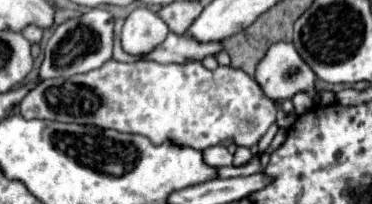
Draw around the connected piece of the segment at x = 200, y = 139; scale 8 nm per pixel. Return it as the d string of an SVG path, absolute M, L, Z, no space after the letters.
M110 59L100 69L70 79L40 81L20 101L20 115L24 119L52 119L138 133L154 145L164 143L164 139L176 139L176 143L200 151L226 139L252 147L276 121L276 113L274 101L244 71L232 67L208 71L198 61L162 65L146 59L132 63Z

